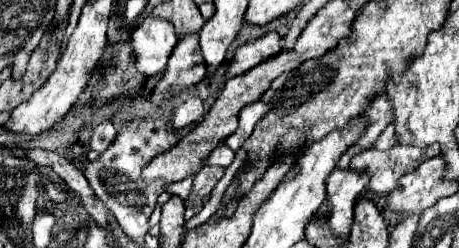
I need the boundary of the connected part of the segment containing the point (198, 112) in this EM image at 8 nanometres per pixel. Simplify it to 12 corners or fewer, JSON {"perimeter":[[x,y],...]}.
{"perimeter":[[191,96],[173,112],[175,128],[191,126],[205,114],[203,102]]}

